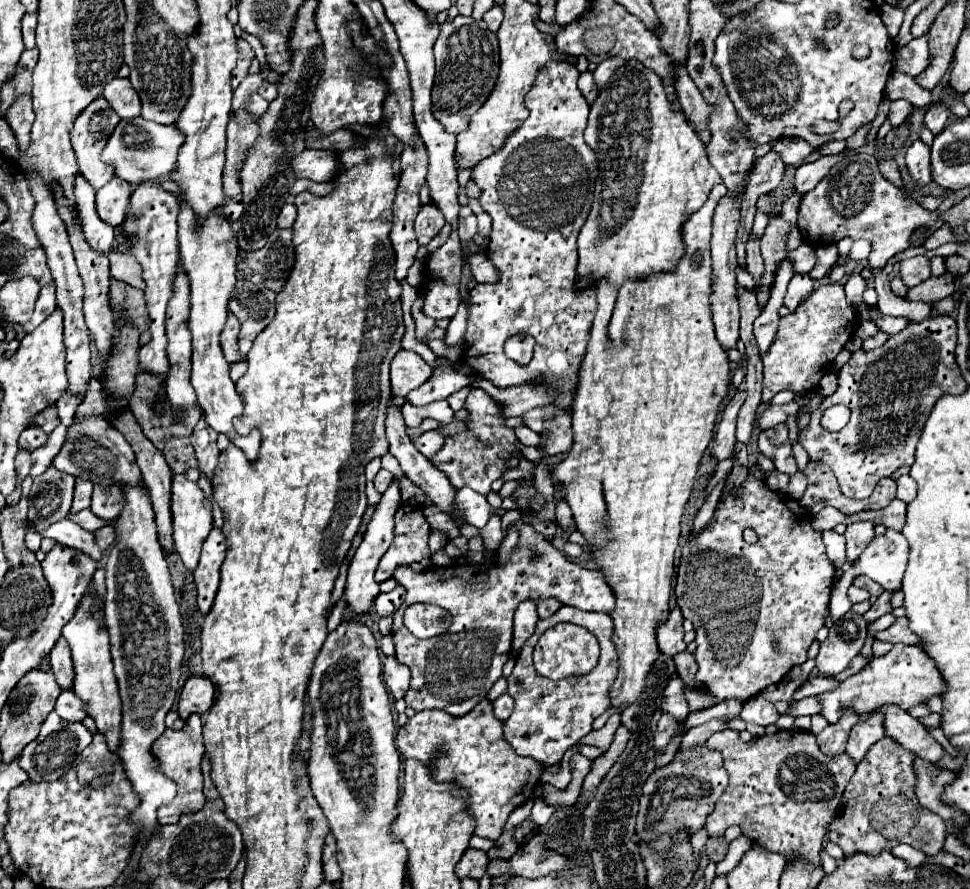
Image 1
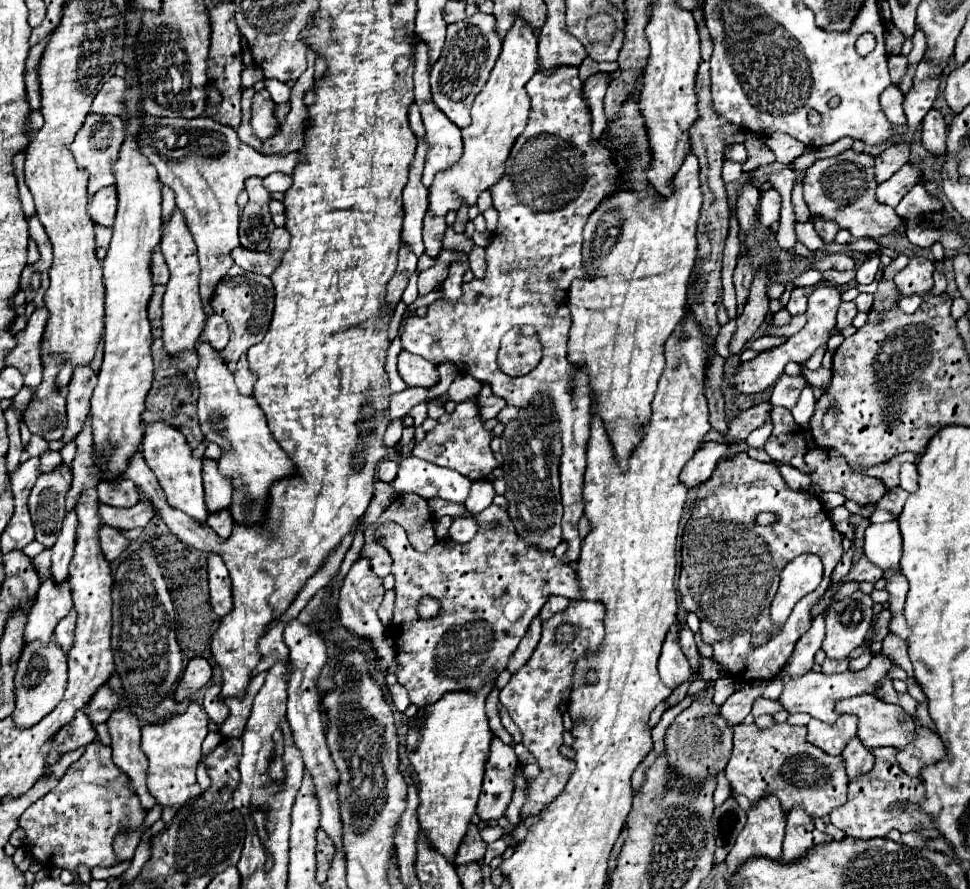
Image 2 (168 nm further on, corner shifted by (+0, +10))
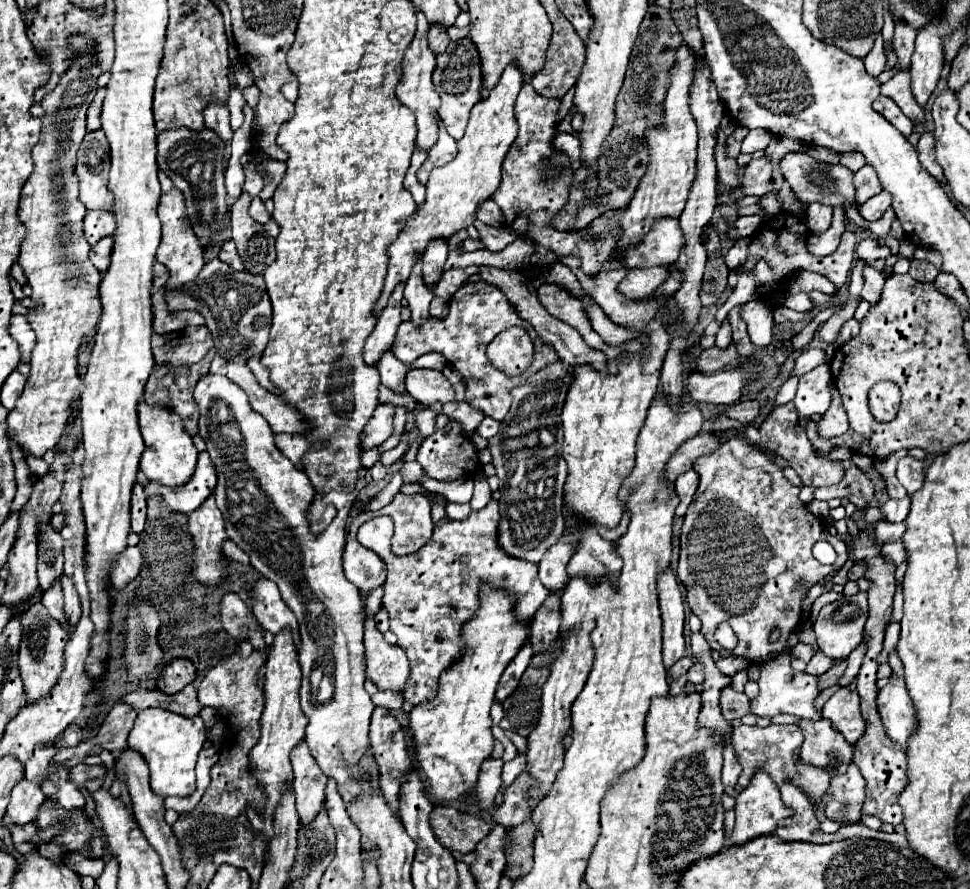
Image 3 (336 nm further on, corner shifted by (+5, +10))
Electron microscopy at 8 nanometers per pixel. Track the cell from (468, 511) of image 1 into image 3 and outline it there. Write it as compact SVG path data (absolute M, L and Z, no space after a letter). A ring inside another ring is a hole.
M405 462L401 468L405 482L417 482L423 476L423 468L417 462Z

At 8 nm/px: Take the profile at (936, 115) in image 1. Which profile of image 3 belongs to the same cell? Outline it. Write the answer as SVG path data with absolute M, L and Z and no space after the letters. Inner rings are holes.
M925 132L917 144L917 152L919 152L919 162L923 164L923 168L937 178L941 184L947 184L943 178L943 170L939 166L939 162L935 160L935 138L931 132Z

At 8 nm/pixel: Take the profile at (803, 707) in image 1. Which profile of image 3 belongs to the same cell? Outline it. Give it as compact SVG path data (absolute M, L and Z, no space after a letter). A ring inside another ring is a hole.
M731 686L723 688L721 692L721 714L727 718L727 722L733 722L749 712L749 698L743 692L735 692Z

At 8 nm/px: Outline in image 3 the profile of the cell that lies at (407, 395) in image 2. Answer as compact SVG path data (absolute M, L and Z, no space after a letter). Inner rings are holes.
M391 404L377 406L375 414L371 416L371 422L367 422L359 438L359 442L363 442L363 452L383 444L393 434L393 414L395 414L395 406Z

